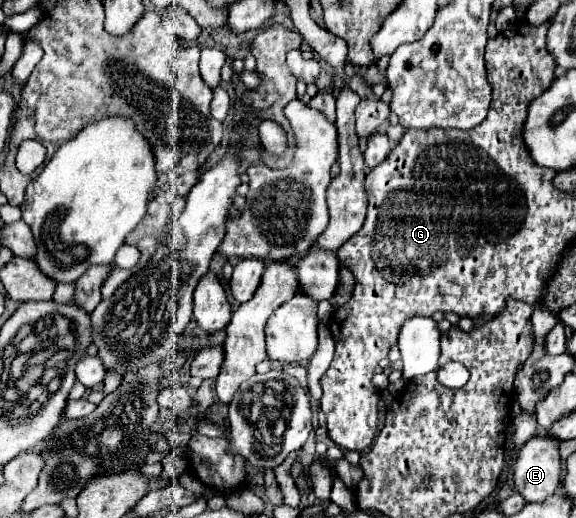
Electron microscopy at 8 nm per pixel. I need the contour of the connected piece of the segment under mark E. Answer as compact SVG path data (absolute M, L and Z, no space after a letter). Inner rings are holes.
M534 436L518 452L514 488L528 502L542 502L560 486L560 442L554 436Z

